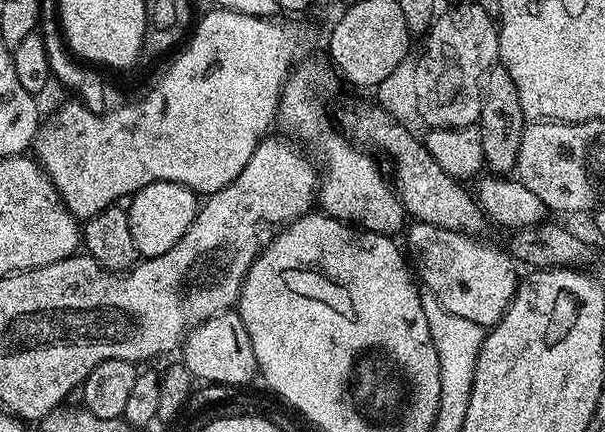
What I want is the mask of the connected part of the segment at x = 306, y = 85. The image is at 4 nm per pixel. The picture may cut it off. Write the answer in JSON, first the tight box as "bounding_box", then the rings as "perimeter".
{"bounding_box":[276,64,408,237],"perimeter":[[[304,64],[295,67],[286,78],[276,120],[280,128],[282,124],[283,133],[303,145],[311,144],[326,163],[321,165],[316,193],[321,211],[335,220],[367,232],[379,232],[381,236],[393,237],[394,232],[401,233],[407,227],[408,213],[398,200],[393,183],[387,173],[385,176],[378,169],[377,162],[373,160],[375,157],[369,151],[351,143],[345,135],[340,134],[331,117],[330,120],[326,117],[326,104],[322,101],[322,95],[326,92],[326,72],[318,64]]]}

